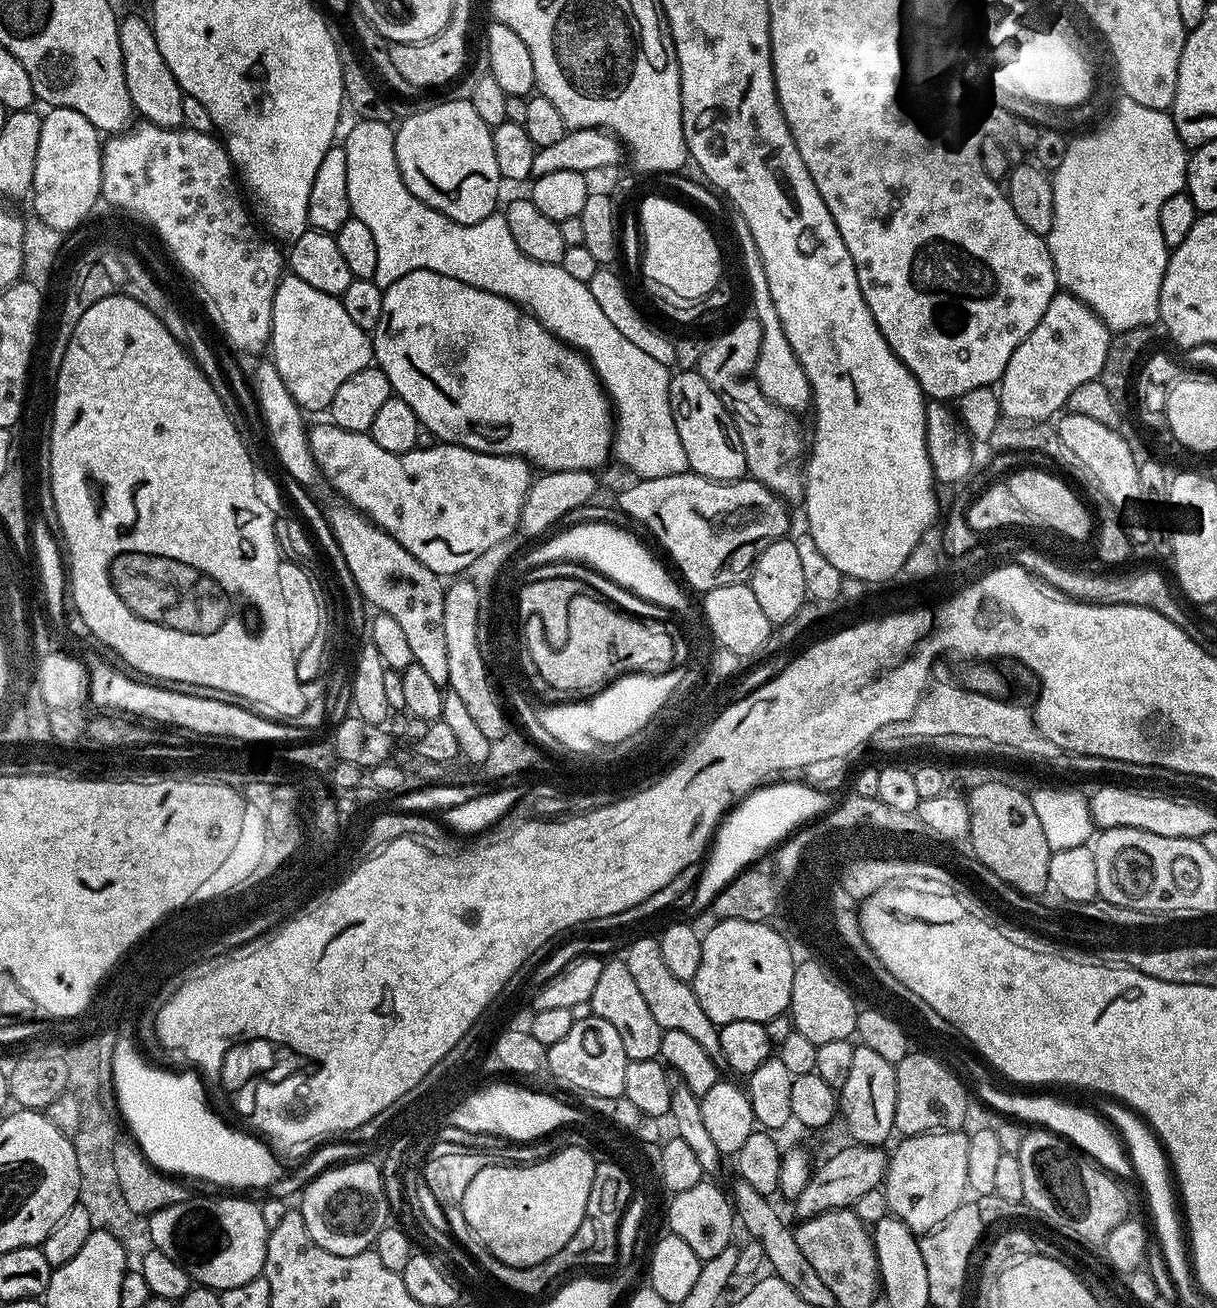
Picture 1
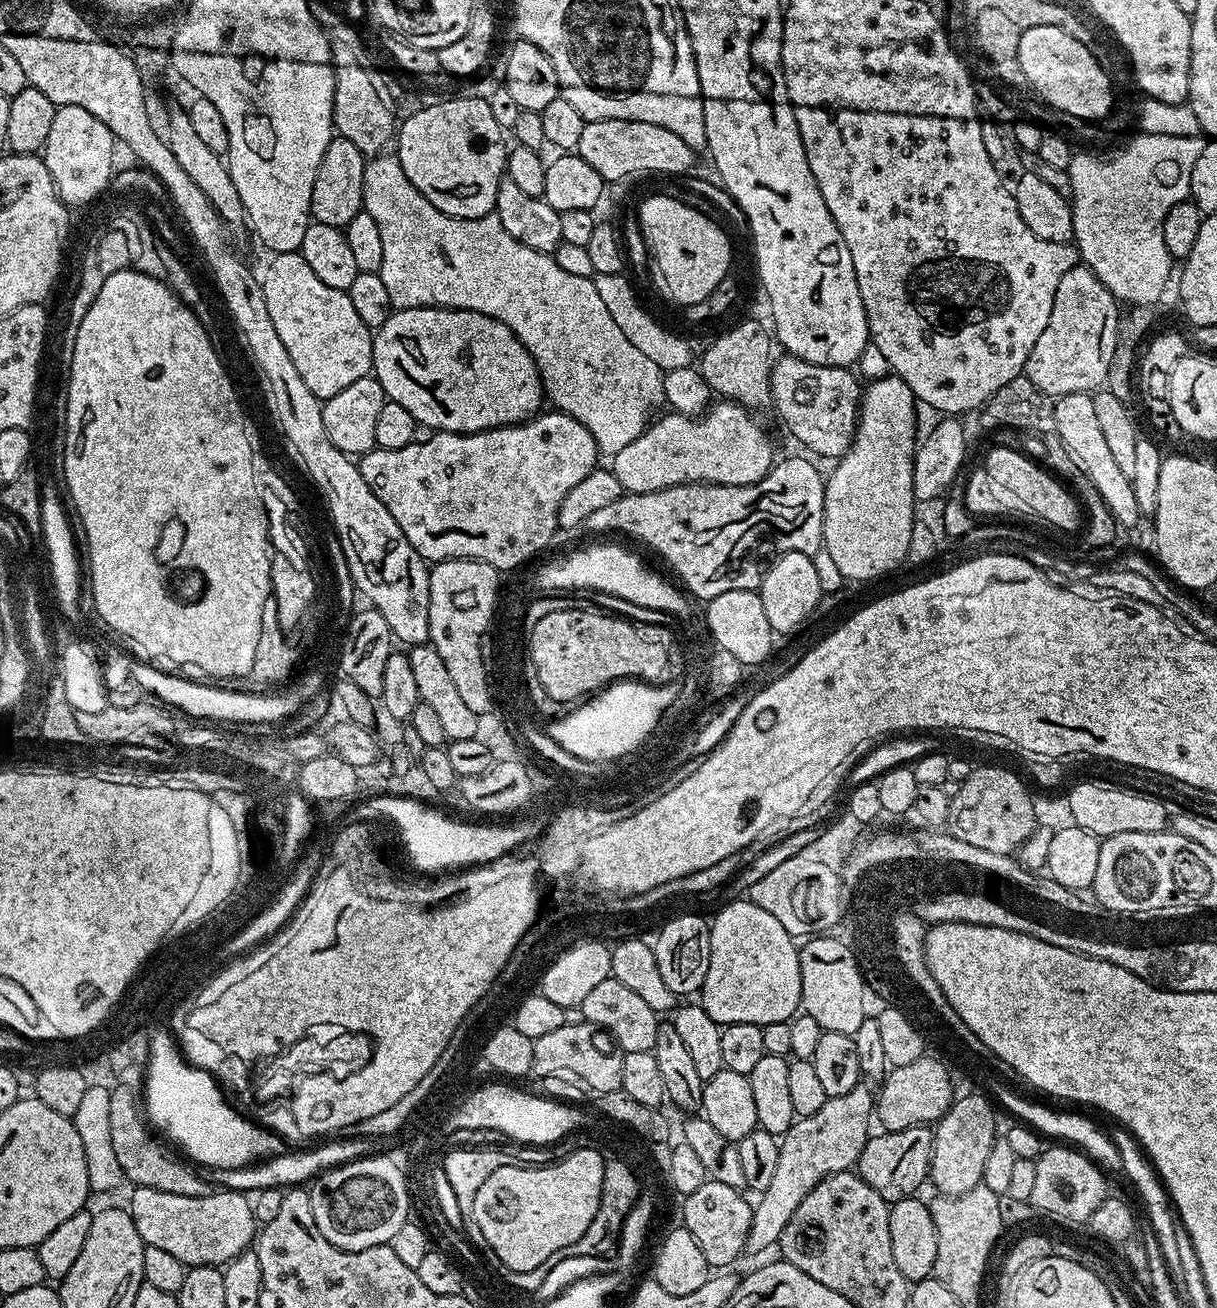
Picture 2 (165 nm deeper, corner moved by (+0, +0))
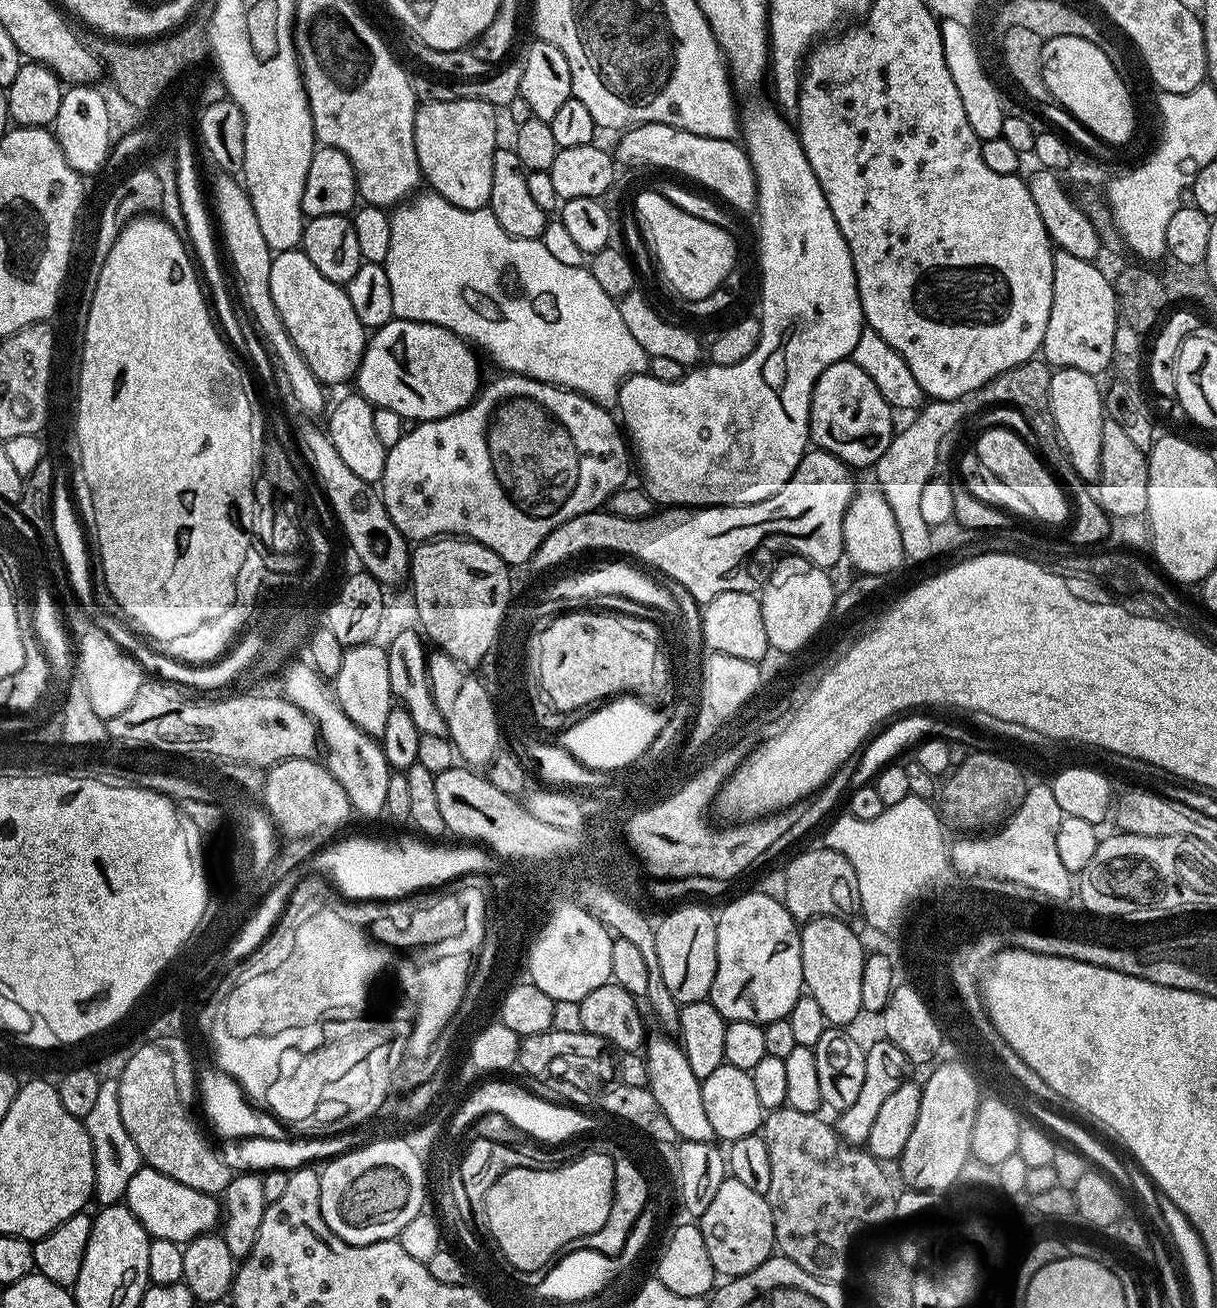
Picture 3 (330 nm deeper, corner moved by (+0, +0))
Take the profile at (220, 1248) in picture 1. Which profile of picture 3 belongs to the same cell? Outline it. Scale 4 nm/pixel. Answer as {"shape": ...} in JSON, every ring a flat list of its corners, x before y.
{"shape":[[142,1166,138,1174,130,1178,124,1200,151,1239,166,1238,181,1246,189,1240,211,1233,215,1229,212,1227,215,1224,217,1227,222,1220,222,1208,217,1197,190,1190,190,1186,182,1186,182,1182,174,1182,174,1178,166,1178,166,1174,147,1166]]}

